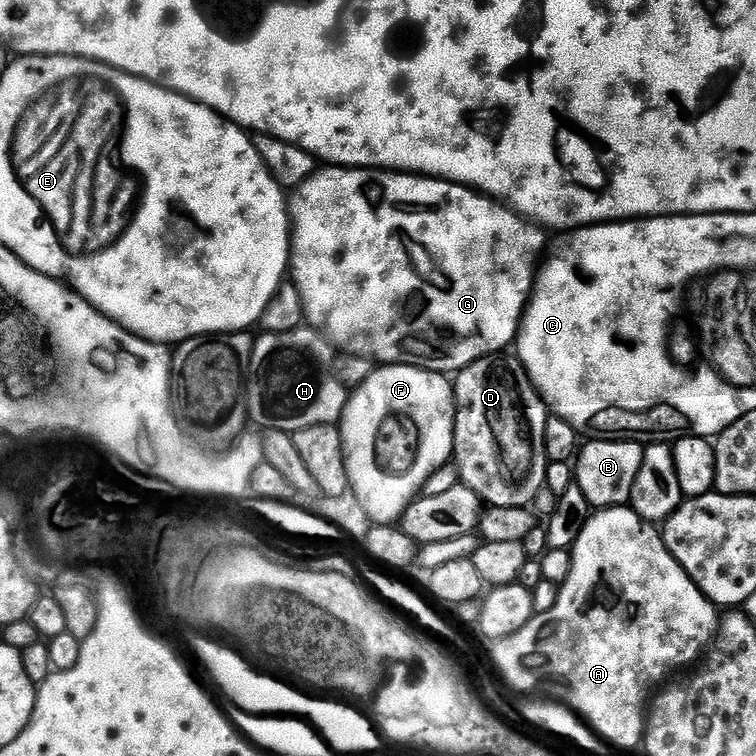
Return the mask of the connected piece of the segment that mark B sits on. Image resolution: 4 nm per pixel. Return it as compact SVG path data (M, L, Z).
M592 438L574 460L574 482L596 510L623 508L631 501L634 478L642 467L645 445L636 438Z

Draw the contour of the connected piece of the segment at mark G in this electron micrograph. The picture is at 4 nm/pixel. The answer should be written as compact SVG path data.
M324 166L303 180L290 196L290 280L301 296L303 319L327 337L337 349L349 348L360 356L373 356L381 365L409 364L431 372L455 374L478 358L503 353L504 347L507 344L509 347L515 341L526 303L532 293L538 261L545 251L544 236L539 231L543 232L533 221L501 201L450 180L378 168Z

